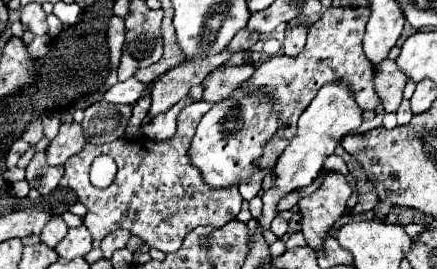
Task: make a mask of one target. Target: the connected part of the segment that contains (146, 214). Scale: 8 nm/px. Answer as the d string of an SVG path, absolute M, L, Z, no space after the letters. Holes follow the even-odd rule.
M195 101L187 105L177 117L177 133L171 139L153 141L143 135L141 139L121 137L105 145L87 143L65 163L65 175L59 185L73 189L79 201L89 209L83 221L95 241L105 239L115 229L127 229L131 235L141 237L149 247L155 247L163 253L175 253L185 235L195 227L221 227L239 215L243 199L237 185L223 189L205 185L201 171L189 161L187 155L197 123L211 107L213 103L207 101ZM99 155L111 155L119 169L115 181L107 189L97 189L89 183L89 167Z

